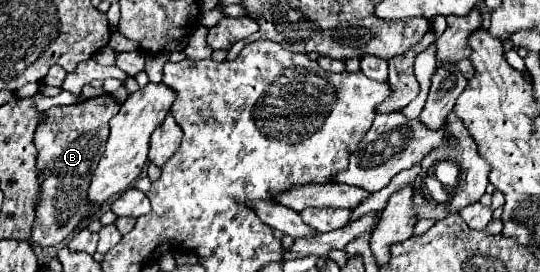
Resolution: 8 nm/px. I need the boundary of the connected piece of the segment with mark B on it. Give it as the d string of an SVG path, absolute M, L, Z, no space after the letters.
M101 95L75 105L47 109L47 117L35 133L35 147L39 151L37 167L41 171L41 199L33 223L35 245L59 245L81 225L81 221L93 209L93 205L89 205L85 197L87 187L99 163L99 157L105 151L105 143L109 137L109 119L115 117L119 109L121 105L113 99L113 95Z

